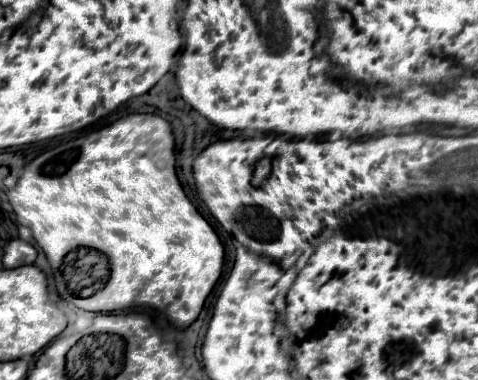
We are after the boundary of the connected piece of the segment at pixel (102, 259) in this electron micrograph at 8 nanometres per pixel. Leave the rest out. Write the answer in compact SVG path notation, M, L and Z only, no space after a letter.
M130 114L130 116L116 120L110 126L96 130L96 132L62 142L60 146L46 150L44 154L40 154L26 166L18 184L12 190L8 190L8 200L12 204L12 210L18 218L18 222L32 230L32 238L44 250L44 254L54 270L56 288L64 300L68 300L70 304L74 304L82 310L90 310L90 312L114 312L114 310L120 310L122 306L148 306L148 308L164 312L176 328L188 328L198 318L198 314L204 306L204 300L208 298L208 294L220 280L220 274L224 268L224 248L220 244L220 238L212 230L212 226L202 218L202 214L196 210L196 206L188 200L188 196L178 180L174 146L176 146L174 132L172 132L172 126L168 120L164 120L158 114Z

